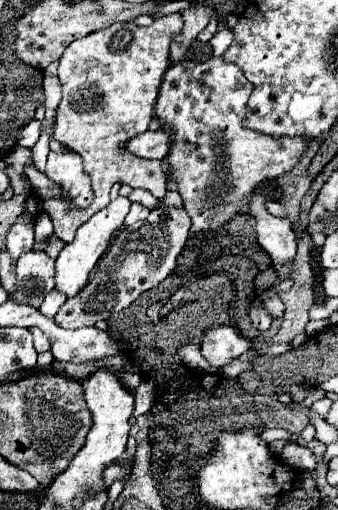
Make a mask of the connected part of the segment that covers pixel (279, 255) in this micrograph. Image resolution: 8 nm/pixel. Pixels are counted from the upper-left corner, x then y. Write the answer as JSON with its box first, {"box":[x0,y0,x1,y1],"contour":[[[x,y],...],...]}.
{"box":[249,194,297,276],"contour":[[[251,194],[249,214],[257,220],[257,240],[277,264],[277,274],[291,276],[293,256],[297,250],[291,222],[271,216],[265,208],[265,196],[261,194]]]}

